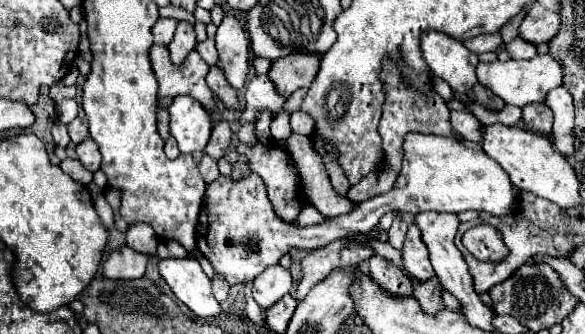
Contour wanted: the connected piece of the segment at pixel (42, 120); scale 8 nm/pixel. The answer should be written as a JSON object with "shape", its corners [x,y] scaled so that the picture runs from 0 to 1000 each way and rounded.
{"shape":[[[74,260],[70,278],[67,278],[63,314],[53,320],[53,332],[56,332],[56,344],[60,344],[60,368],[56,368],[56,380],[53,380],[53,398],[60,398],[60,404],[77,428],[77,440],[80,440],[80,452],[84,452],[84,464],[87,464],[87,482],[97,494],[101,476],[97,476],[94,458],[91,458],[94,428],[91,428],[91,410],[87,410],[87,380],[91,380],[94,362],[97,362],[97,332],[94,332],[94,308],[80,290],[80,278],[84,278],[84,266]]]}

